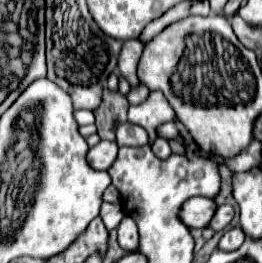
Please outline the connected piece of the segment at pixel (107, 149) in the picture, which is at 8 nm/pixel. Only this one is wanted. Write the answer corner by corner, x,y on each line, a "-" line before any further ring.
102,140
94,148
90,148
88,162
96,170
108,170
114,164
116,156
118,156
118,144
116,142
110,142
110,140

